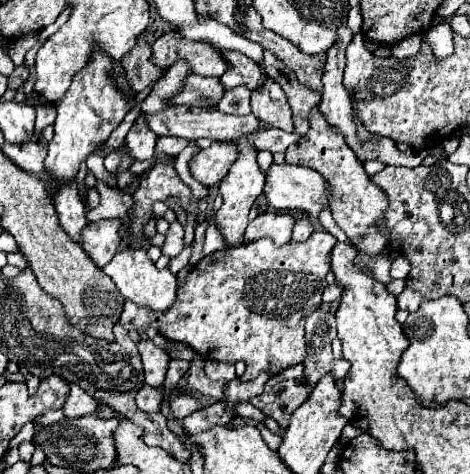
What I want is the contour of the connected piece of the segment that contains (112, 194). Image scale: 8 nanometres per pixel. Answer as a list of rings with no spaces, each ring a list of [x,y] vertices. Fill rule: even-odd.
[[[98,182],[98,192],[100,192],[100,206],[86,212],[88,222],[100,220],[100,218],[118,218],[118,220],[124,220],[126,212],[132,206],[132,200],[130,200],[132,196],[126,194],[124,190],[108,188],[104,182]]]

